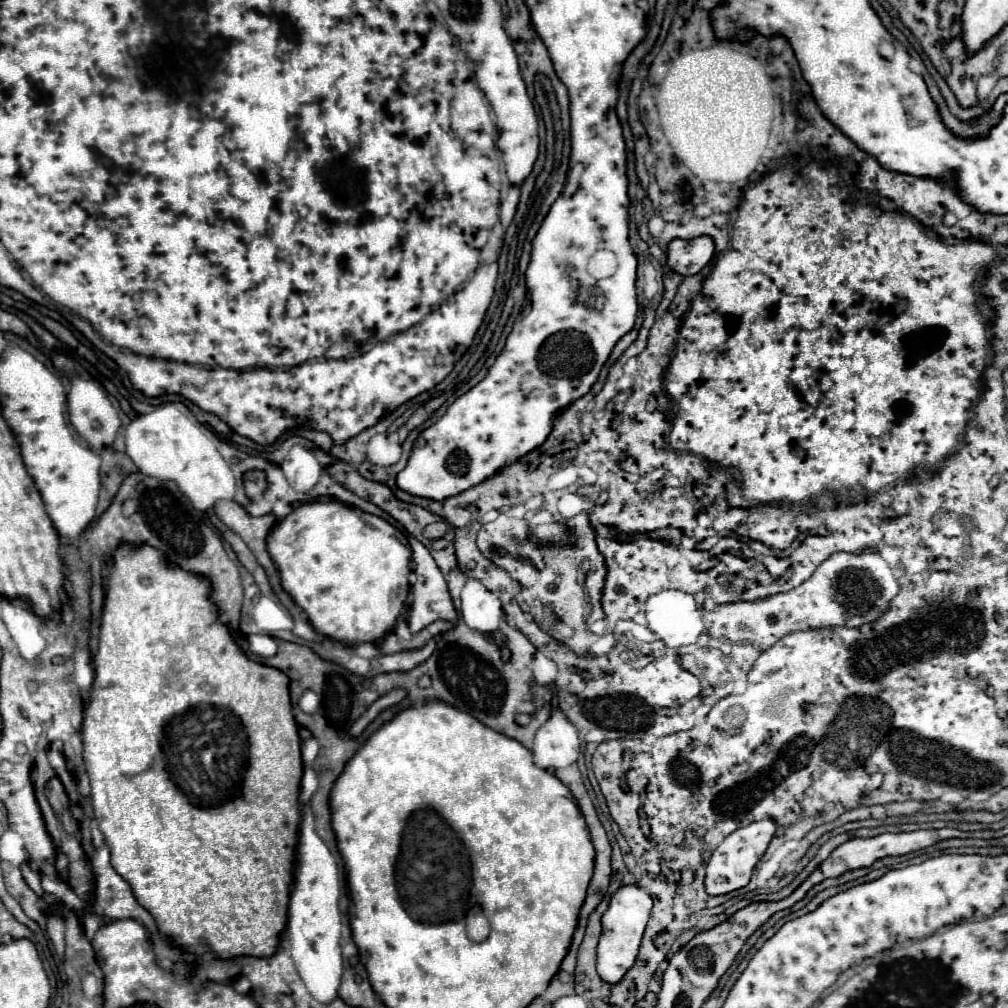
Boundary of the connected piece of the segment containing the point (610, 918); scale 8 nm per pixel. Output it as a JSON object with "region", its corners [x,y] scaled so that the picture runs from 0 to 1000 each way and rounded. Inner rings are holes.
{"region":[[[621,878],[615,880],[611,884],[611,888],[607,888],[603,904],[597,910],[597,930],[593,936],[593,967],[601,973],[601,975],[615,975],[619,971],[619,967],[623,965],[623,961],[629,957],[631,947],[633,947],[633,939],[639,928],[639,922],[645,910],[645,902],[647,902],[647,890],[641,886],[641,882],[633,880],[633,878]]]}

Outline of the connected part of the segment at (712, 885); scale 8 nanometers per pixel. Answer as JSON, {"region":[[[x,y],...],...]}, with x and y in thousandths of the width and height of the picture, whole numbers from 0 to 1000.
{"region":[[[758,813],[752,816],[746,816],[742,820],[730,822],[728,826],[724,826],[706,846],[704,856],[700,860],[700,872],[698,872],[698,880],[702,888],[720,888],[724,884],[736,882],[744,876],[744,870],[748,866],[750,856],[756,852],[756,848],[760,846],[766,830],[770,826],[770,816],[766,813]]]}

